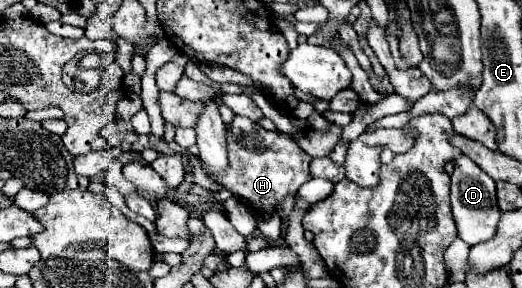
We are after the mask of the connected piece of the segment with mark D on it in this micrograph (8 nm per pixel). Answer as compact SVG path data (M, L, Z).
M459 156L453 160L451 174L451 210L457 222L459 238L469 246L491 240L499 222L499 206L495 206L495 182L467 156Z

